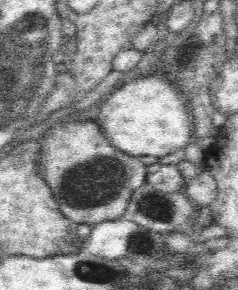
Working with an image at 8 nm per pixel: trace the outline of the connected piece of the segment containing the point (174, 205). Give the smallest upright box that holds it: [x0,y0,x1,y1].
[124,183,197,235]

